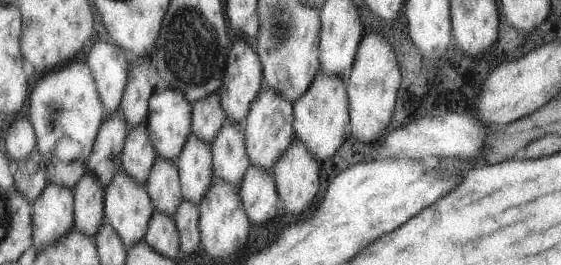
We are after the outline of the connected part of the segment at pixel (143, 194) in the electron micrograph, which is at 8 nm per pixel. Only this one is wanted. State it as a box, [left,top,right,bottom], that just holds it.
[105,167,154,249]

